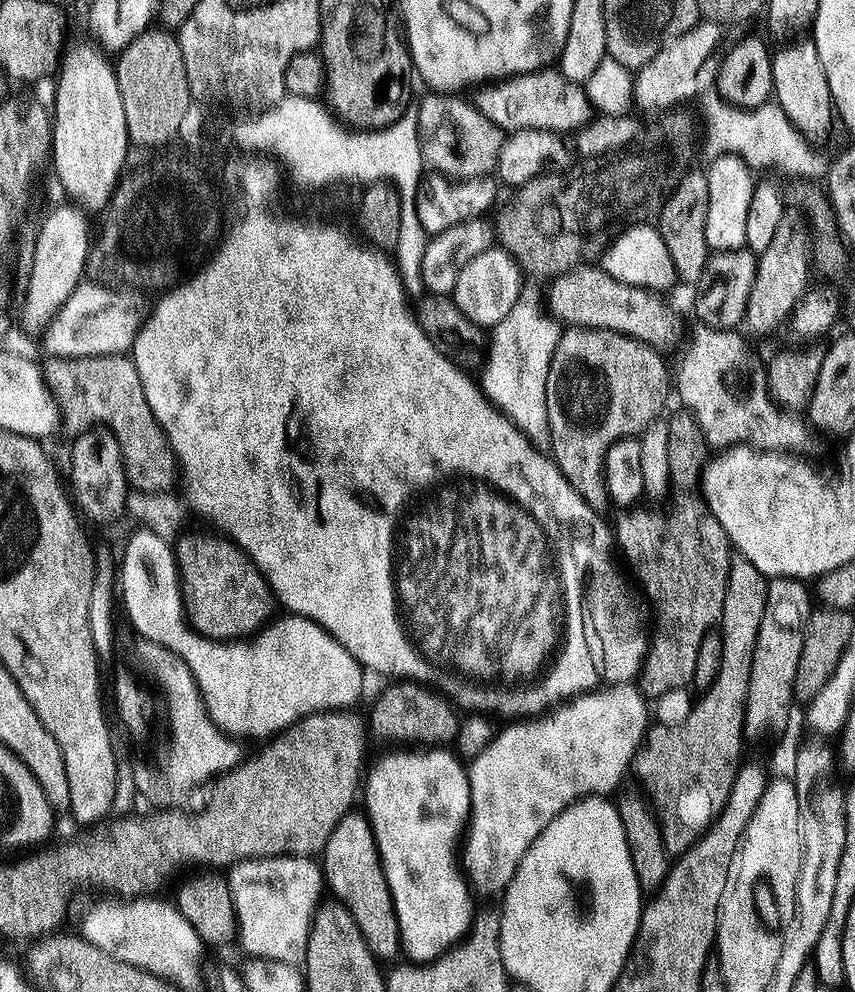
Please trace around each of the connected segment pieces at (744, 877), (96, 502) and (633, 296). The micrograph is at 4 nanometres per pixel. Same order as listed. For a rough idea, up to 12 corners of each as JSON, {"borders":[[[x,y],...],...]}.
{"borders":[[[769,783],[734,854],[740,882],[803,870],[798,794]],[[81,432],[70,490],[79,511],[111,525],[130,493],[116,436]],[[600,266],[557,276],[550,312],[576,330],[681,347],[653,291]]]}

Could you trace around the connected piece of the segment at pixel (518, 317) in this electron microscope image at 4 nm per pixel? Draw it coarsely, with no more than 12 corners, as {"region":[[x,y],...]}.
{"region":[[525,287],[491,329],[482,387],[501,412],[549,411],[561,325]]}

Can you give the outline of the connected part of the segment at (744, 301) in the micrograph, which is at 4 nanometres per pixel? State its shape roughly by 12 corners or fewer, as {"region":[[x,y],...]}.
{"region":[[712,252],[695,285],[696,316],[713,332],[747,321],[759,259]]}

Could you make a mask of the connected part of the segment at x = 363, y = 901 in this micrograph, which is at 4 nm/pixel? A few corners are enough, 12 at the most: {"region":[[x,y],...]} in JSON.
{"region":[[371,823],[336,827],[324,879],[377,961],[402,952]]}

